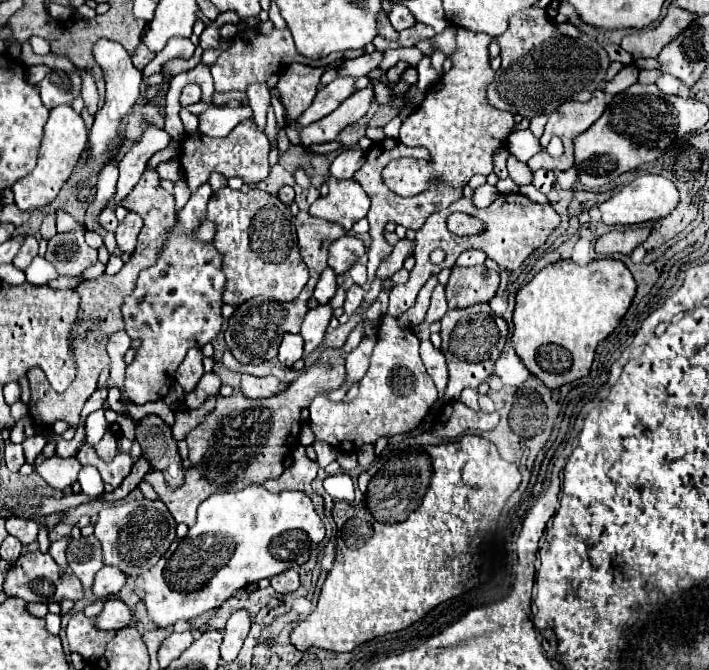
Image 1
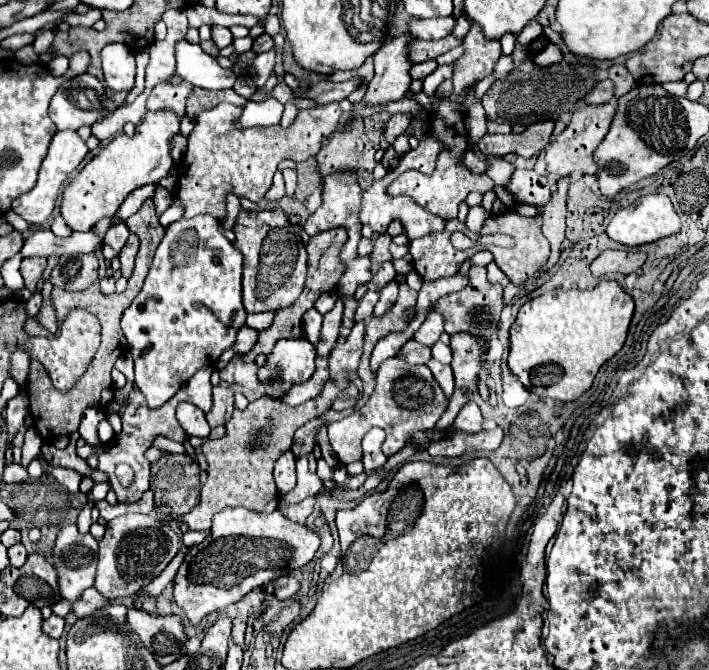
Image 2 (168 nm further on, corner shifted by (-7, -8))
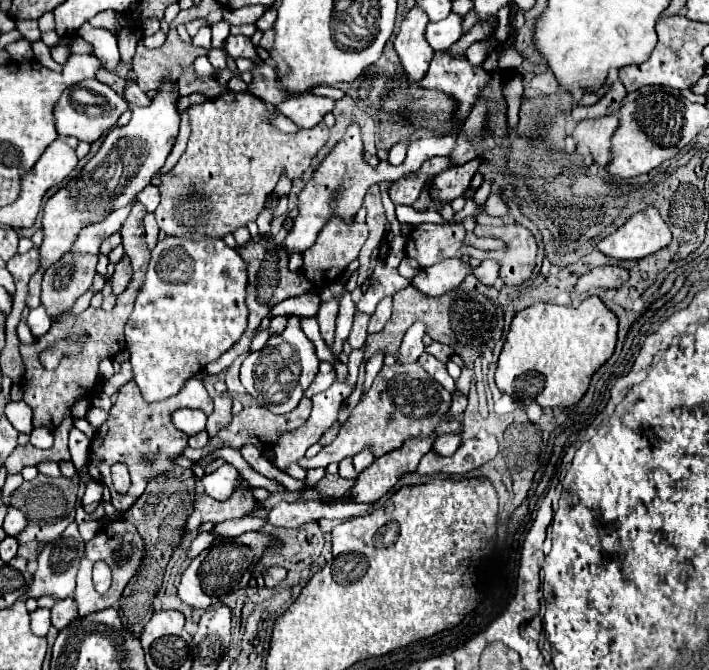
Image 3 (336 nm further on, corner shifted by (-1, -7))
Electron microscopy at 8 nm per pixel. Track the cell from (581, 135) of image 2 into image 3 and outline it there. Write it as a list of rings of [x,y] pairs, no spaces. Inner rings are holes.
[[[614,114],[588,118],[578,122],[574,132],[570,134],[576,144],[584,144],[590,150],[594,164],[606,166],[610,160],[610,138],[618,126],[618,118]]]

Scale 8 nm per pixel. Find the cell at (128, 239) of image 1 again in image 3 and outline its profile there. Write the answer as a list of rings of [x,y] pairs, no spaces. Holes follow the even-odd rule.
[[[124,254],[122,260],[116,264],[116,270],[114,270],[114,276],[112,276],[112,292],[118,296],[122,290],[126,290],[130,278],[132,278],[130,258]]]

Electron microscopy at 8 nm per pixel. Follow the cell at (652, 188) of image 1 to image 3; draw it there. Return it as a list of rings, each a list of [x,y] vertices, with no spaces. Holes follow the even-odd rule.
[[[656,206],[632,214],[614,234],[600,240],[598,250],[616,260],[638,260],[668,246],[672,234]]]

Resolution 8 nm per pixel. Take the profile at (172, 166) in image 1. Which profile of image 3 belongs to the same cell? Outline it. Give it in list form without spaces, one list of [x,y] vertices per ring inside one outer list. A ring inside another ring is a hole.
[[[166,82],[150,106],[130,106],[130,122],[126,126],[114,126],[104,138],[96,156],[82,168],[82,172],[68,180],[68,184],[62,186],[52,198],[48,198],[42,218],[44,242],[40,246],[40,266],[48,268],[70,250],[76,234],[84,226],[104,220],[112,210],[126,206],[150,184],[152,176],[164,166],[178,136],[180,114],[176,110],[176,98],[176,84]]]

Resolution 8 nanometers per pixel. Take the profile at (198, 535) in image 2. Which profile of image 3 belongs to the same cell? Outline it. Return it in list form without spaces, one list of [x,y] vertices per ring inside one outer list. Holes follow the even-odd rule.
[[[245,516],[239,519],[229,520],[218,523],[211,530],[222,537],[237,538],[244,532],[258,531],[268,522],[267,518],[257,518],[252,516]]]

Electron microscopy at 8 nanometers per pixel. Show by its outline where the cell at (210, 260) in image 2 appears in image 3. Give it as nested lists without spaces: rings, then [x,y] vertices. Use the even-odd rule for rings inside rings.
[[[164,236],[162,240],[158,240],[156,248],[152,250],[152,258],[150,258],[150,264],[148,264],[148,270],[146,270],[146,278],[144,278],[144,284],[138,292],[138,298],[136,298],[136,304],[134,304],[134,310],[124,326],[124,336],[126,336],[126,348],[130,352],[130,364],[132,364],[132,372],[134,372],[134,382],[138,384],[142,396],[146,402],[162,402],[170,396],[174,396],[188,378],[192,378],[192,374],[198,374],[204,370],[204,366],[208,362],[214,362],[218,360],[218,356],[222,352],[226,352],[228,348],[232,348],[238,338],[244,334],[246,330],[246,318],[248,318],[248,308],[246,308],[246,262],[240,258],[240,254],[226,246],[222,238],[200,238],[198,242],[194,242],[192,238],[182,238],[182,236]]]

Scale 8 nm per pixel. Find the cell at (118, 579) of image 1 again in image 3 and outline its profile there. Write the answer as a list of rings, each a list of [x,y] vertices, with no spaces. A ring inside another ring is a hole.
[[[74,598],[58,600],[52,608],[52,626],[62,630],[66,624],[70,624],[78,616],[78,606],[74,606]]]

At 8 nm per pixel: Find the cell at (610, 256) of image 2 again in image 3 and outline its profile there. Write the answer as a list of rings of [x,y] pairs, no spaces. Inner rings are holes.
[[[596,266],[588,270],[576,284],[576,292],[586,292],[594,286],[602,288],[620,288],[624,282],[628,282],[630,270],[622,266]]]

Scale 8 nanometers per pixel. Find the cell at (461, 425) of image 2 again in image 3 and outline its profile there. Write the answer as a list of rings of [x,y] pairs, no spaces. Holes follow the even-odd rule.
[[[462,430],[450,432],[450,434],[442,434],[440,438],[436,438],[434,450],[438,454],[442,454],[442,456],[452,456],[458,450],[460,444],[462,444]]]

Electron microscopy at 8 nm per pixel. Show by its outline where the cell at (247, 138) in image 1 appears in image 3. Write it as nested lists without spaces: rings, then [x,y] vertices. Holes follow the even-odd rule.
[[[228,92],[202,104],[192,104],[188,108],[188,116],[192,134],[188,138],[186,152],[180,156],[178,164],[162,176],[162,184],[158,186],[162,200],[154,214],[160,230],[164,230],[166,234],[188,236],[194,240],[202,236],[222,238],[224,234],[234,232],[234,228],[246,226],[250,220],[256,220],[282,170],[286,170],[290,178],[302,176],[302,172],[310,166],[312,158],[328,142],[330,136],[330,128],[324,122],[316,124],[314,128],[298,128],[298,132],[294,134],[284,134],[276,128],[270,128],[262,100],[250,92]]]

